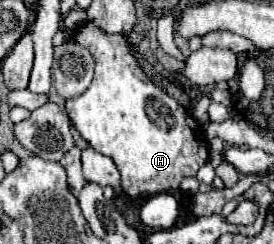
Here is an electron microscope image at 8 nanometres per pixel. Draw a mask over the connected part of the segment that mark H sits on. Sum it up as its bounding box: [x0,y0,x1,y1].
[66,22,210,198]

